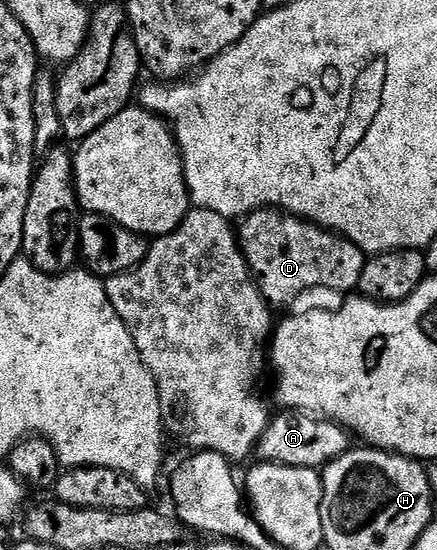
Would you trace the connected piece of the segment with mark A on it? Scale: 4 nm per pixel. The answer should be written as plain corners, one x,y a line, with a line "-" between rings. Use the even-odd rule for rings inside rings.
285,409
269,421
266,432
262,432
256,454
260,462
276,462
279,466
294,468
323,468
336,458
343,456
350,448
349,431
330,418
298,410

